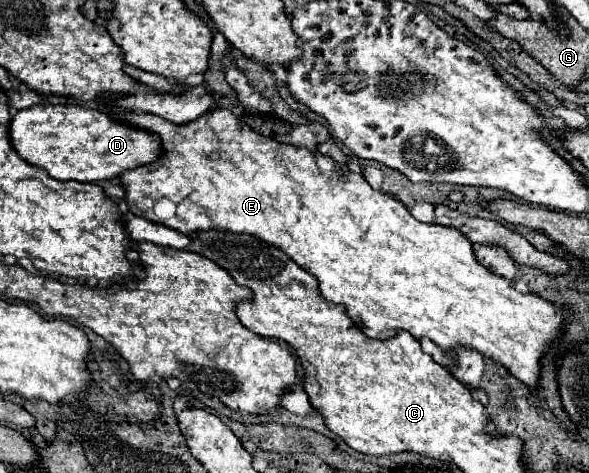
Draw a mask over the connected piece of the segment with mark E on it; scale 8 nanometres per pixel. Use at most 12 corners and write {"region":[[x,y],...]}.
{"region":[[223,107],[119,175],[131,213],[285,251],[367,337],[525,385],[565,309],[361,173]]}

